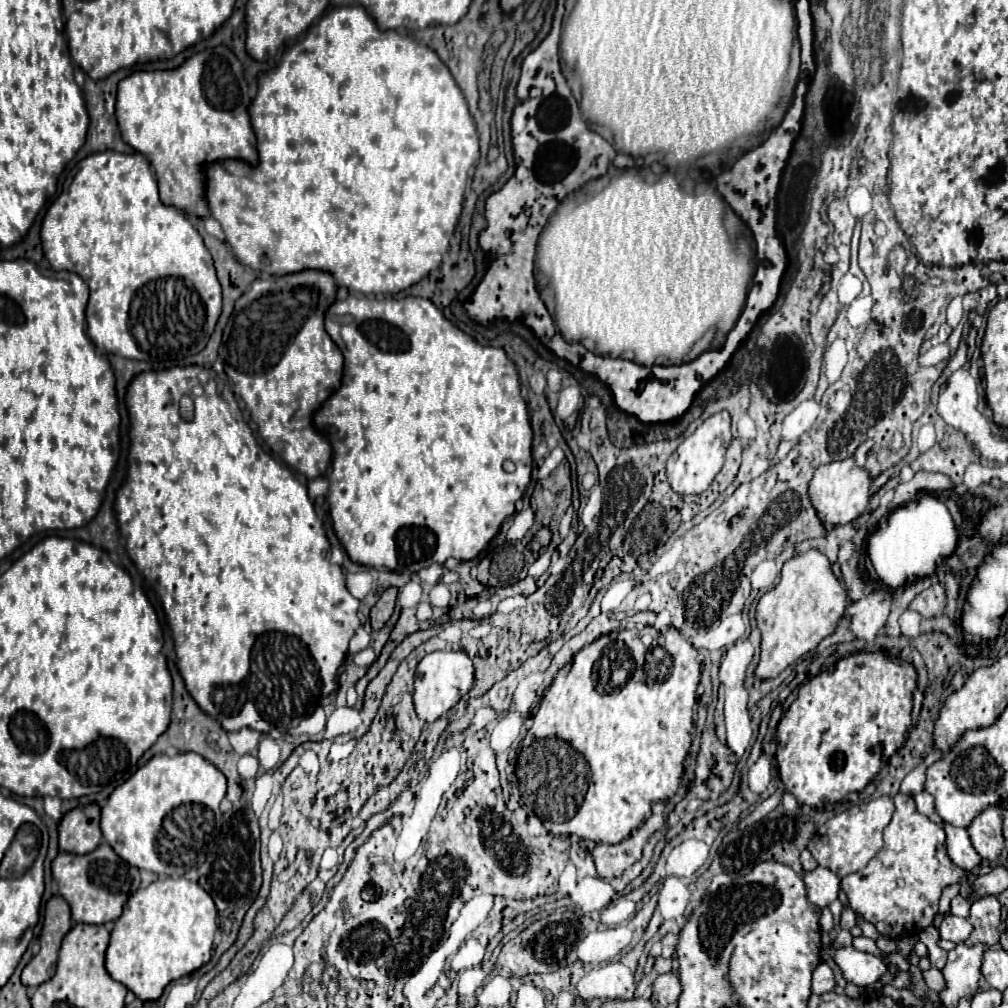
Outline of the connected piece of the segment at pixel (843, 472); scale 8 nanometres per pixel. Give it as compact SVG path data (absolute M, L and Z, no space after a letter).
M846 458L842 462L832 462L832 464L820 466L814 472L814 478L810 482L810 500L818 512L818 518L830 526L854 522L868 508L868 502L872 496L870 484L872 484L870 474L864 468L858 468L854 458Z

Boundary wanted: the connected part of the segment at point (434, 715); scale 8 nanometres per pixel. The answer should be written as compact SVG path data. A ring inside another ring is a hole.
M432 652L432 654L426 654L416 668L416 682L414 682L416 714L426 722L438 720L466 692L470 692L472 686L474 686L474 662L466 656L466 652Z

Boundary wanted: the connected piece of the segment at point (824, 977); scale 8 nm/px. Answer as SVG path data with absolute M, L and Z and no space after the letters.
M822 962L812 974L812 992L814 994L824 994L824 992L834 990L834 986L836 986L836 982L834 982L832 970L828 968L828 964Z

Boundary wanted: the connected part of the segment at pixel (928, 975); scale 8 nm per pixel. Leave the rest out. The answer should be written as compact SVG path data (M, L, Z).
M930 968L930 970L922 972L922 976L924 976L924 980L926 980L926 984L928 984L928 988L930 988L932 992L940 992L940 990L944 990L944 976L942 976L940 970Z

